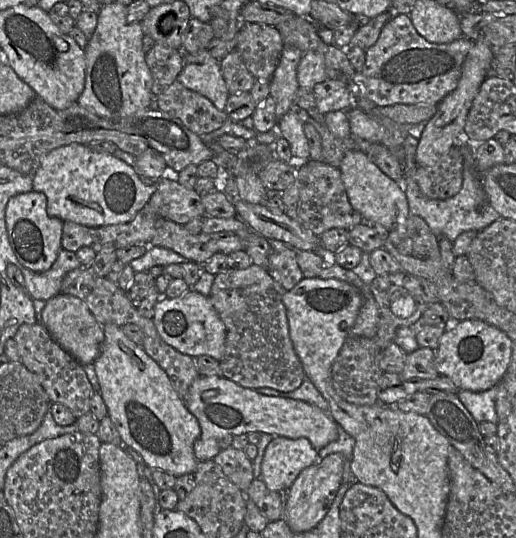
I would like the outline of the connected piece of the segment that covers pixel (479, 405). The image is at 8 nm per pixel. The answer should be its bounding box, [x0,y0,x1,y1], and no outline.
[457,385,498,423]

